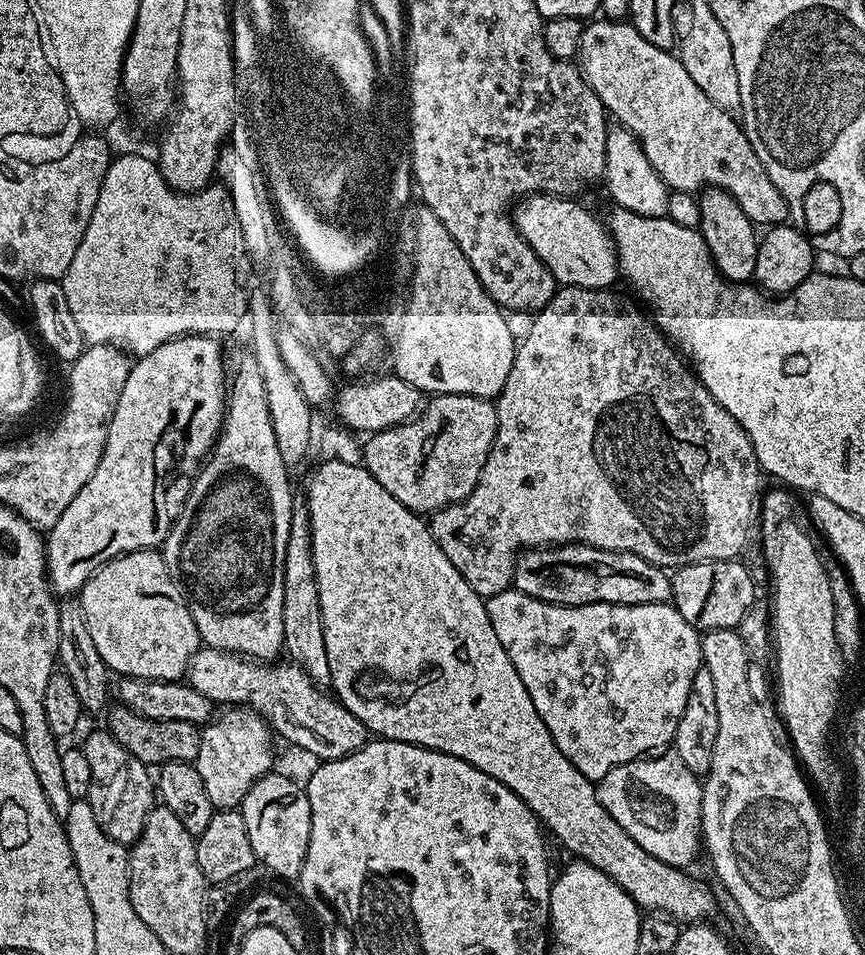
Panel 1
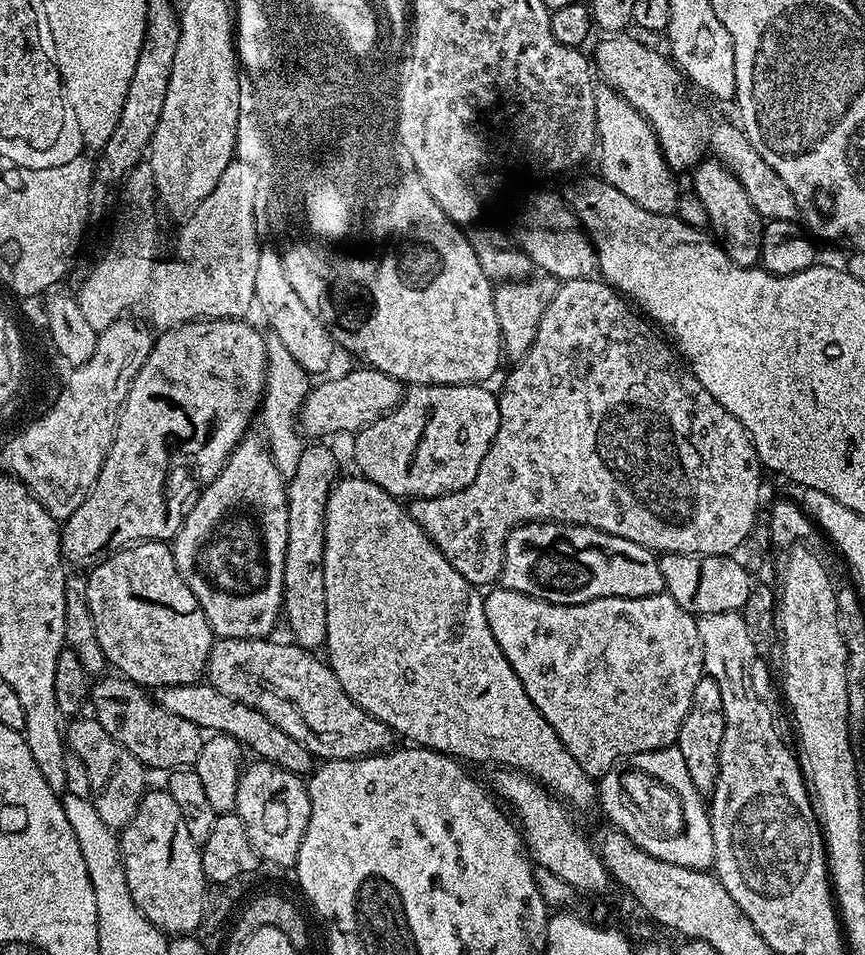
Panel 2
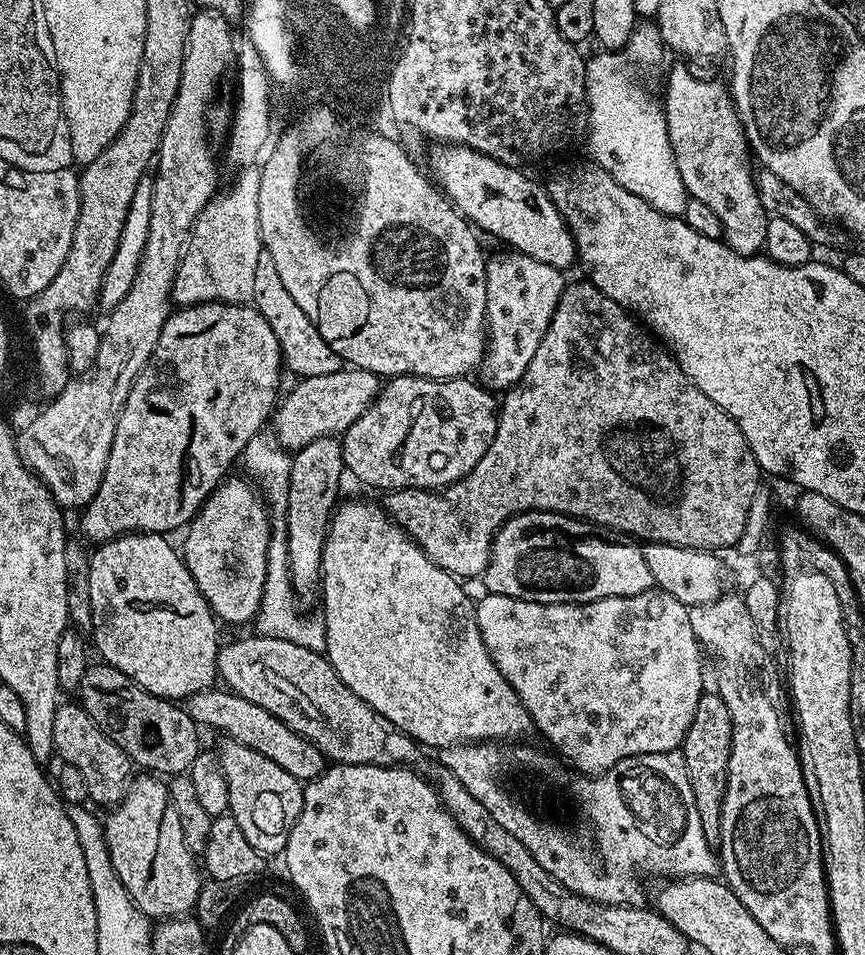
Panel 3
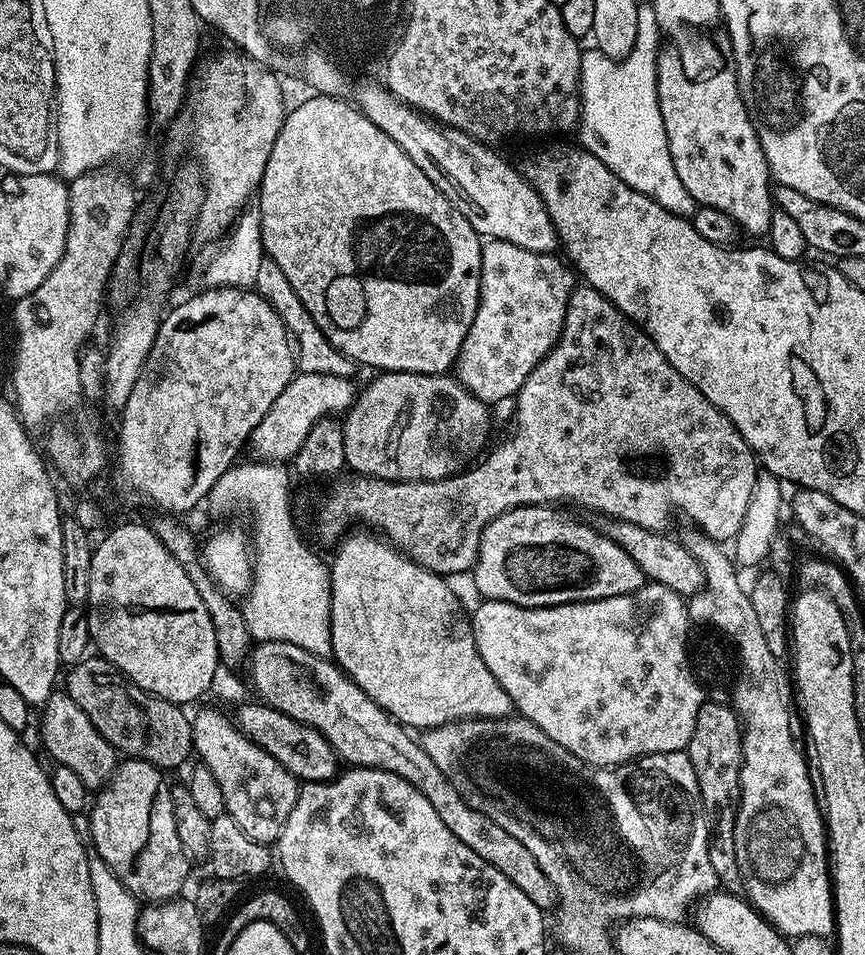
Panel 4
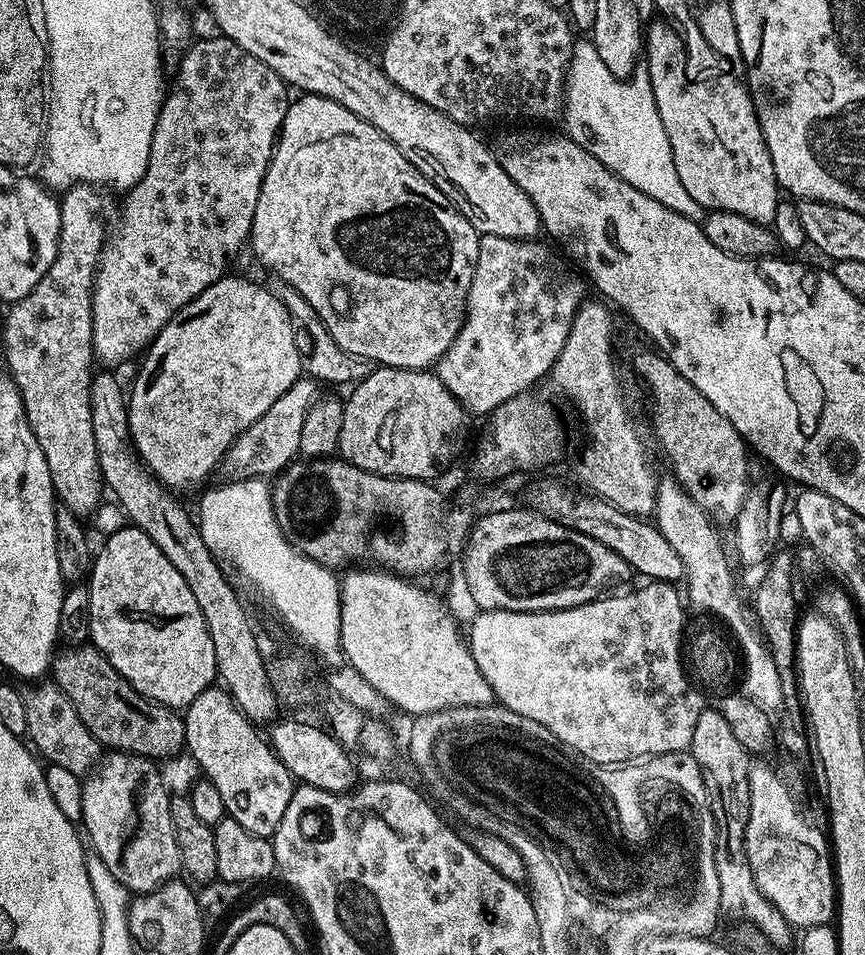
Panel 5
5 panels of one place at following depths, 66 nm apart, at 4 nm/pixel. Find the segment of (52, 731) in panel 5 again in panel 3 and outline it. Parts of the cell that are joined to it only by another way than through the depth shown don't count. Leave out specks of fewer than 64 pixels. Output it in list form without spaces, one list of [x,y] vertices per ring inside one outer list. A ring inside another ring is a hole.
[[[61,703],[57,707],[54,714],[52,747],[55,755],[61,756],[59,759],[63,763],[74,766],[74,770],[78,770],[78,774],[82,774],[82,778],[88,784],[91,803],[109,803],[108,805],[111,805],[113,802],[119,801],[125,791],[126,781],[129,779],[128,755],[92,721],[90,714],[86,714],[86,710],[81,708],[79,703]]]

